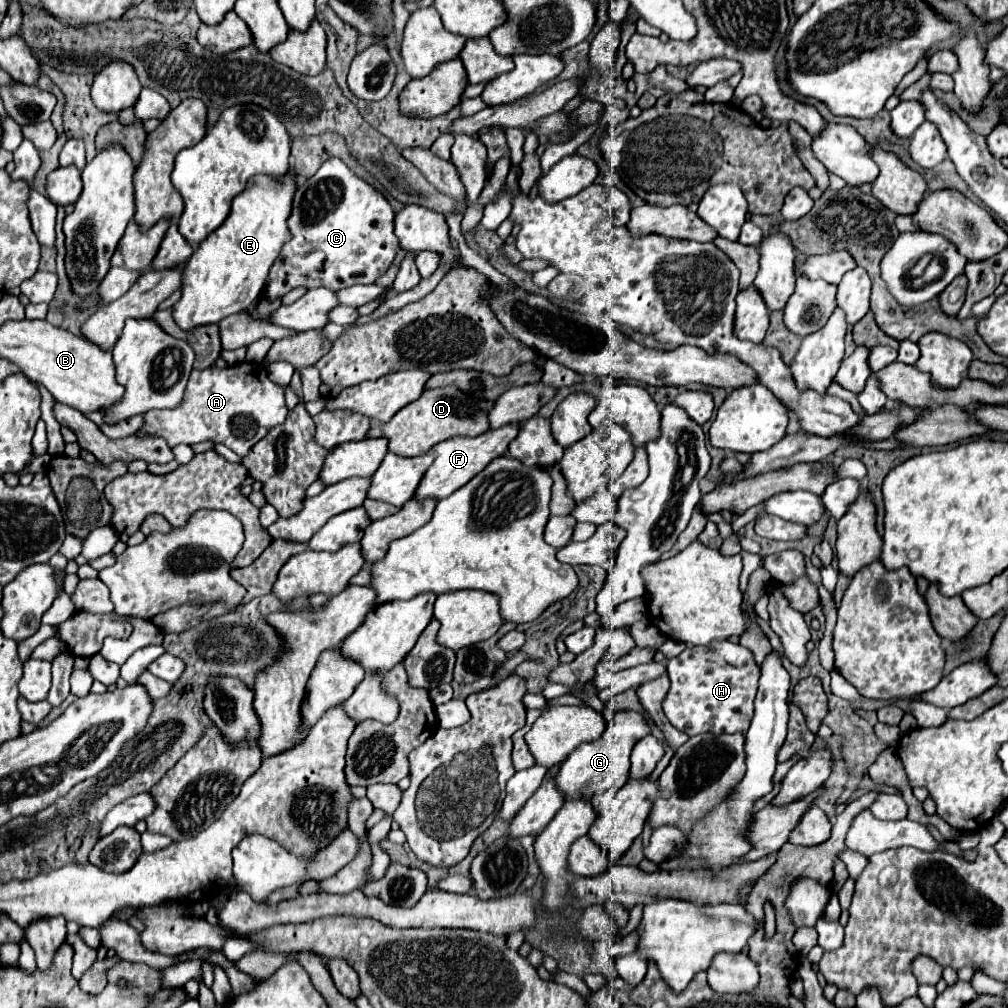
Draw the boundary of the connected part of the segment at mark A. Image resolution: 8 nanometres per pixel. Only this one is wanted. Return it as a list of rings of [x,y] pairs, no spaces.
[[[241,363],[225,369],[213,365],[203,371],[193,371],[181,407],[173,411],[145,413],[137,437],[163,437],[169,447],[213,441],[223,443],[239,457],[245,457],[249,449],[269,433],[271,427],[285,421],[287,407],[283,391],[285,387],[269,381],[265,365],[261,363]]]

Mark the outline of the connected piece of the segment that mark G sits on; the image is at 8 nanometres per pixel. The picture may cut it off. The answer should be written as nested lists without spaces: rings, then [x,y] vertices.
[[[606,706],[602,715],[607,723],[603,735],[595,741],[581,743],[561,763],[561,769],[555,781],[557,781],[557,787],[565,793],[565,799],[579,799],[579,797],[589,799],[595,793],[601,793],[609,787],[617,787],[617,785],[623,787],[627,783],[625,773],[629,773],[629,757],[633,747],[637,745],[637,741],[641,741],[651,733],[649,723],[637,711],[614,711]]]

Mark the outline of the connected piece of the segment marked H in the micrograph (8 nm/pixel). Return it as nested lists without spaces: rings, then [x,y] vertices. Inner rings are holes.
[[[713,641],[705,647],[691,647],[667,661],[671,689],[663,699],[663,711],[673,727],[691,735],[699,733],[745,733],[753,719],[759,669],[743,645]]]

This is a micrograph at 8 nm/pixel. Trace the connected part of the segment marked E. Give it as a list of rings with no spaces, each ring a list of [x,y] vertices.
[[[287,173],[279,181],[255,177],[249,189],[235,197],[229,217],[197,247],[183,267],[181,299],[171,307],[173,319],[183,331],[219,323],[233,313],[245,311],[259,297],[281,245],[289,241],[285,219],[289,217],[293,191],[295,183]]]

